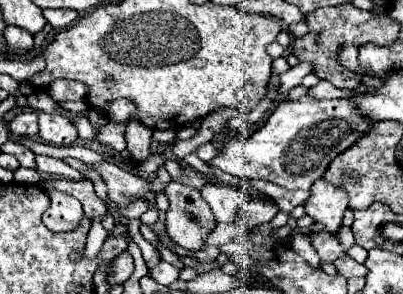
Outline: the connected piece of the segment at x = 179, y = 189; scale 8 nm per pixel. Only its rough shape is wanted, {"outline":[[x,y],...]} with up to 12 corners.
{"outline":[[169,180],[167,234],[195,252],[215,228],[201,194]]}

